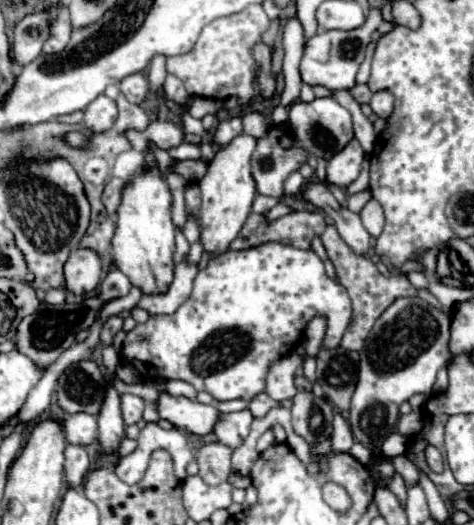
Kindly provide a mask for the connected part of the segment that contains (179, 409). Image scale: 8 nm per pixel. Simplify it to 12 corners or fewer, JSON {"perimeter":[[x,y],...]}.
{"perimeter":[[162,394],[160,418],[196,436],[214,432],[212,404]]}

